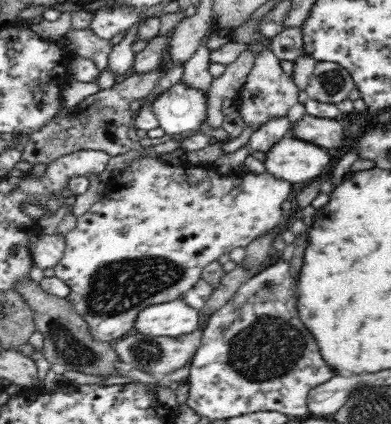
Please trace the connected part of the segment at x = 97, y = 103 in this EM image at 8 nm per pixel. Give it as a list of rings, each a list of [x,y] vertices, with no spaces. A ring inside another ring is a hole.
[[[162,65],[149,74],[133,74],[124,81],[115,83],[110,89],[87,96],[71,108],[61,107],[43,126],[27,134],[26,141],[22,143],[23,150],[20,151],[22,160],[37,166],[48,165],[60,156],[78,150],[100,150],[112,157],[134,150],[137,146],[127,135],[127,130],[134,124],[135,117],[135,114],[129,111],[129,103],[149,96],[164,72],[165,68]]]

